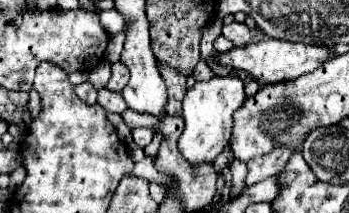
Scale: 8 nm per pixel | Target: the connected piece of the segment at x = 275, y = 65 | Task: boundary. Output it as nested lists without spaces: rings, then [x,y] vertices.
[[[265,37],[259,43],[251,43],[251,45],[245,45],[245,47],[235,47],[229,53],[219,55],[219,61],[223,65],[229,65],[233,69],[239,69],[239,71],[245,71],[245,73],[253,75],[261,85],[269,85],[269,83],[293,81],[293,79],[297,79],[305,73],[311,73],[317,67],[321,67],[325,61],[329,61],[331,57],[333,57],[333,49],[329,49],[329,47],[289,43],[289,41]]]

